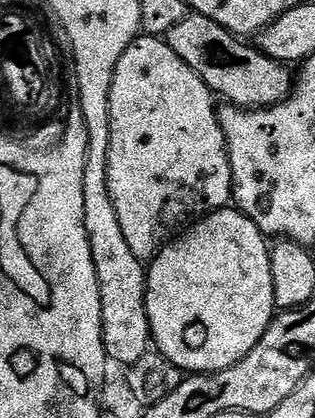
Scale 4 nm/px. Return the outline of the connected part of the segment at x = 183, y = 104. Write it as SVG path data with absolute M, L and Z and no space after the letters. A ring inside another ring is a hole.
M142 34L127 53L119 57L115 81L111 85L111 149L107 157L107 181L111 201L115 201L115 213L119 216L119 229L123 229L123 241L127 241L131 253L142 261L154 259L190 221L230 206L233 198L231 161L219 125L219 107L213 102L215 96L199 73L176 55L164 38Z

